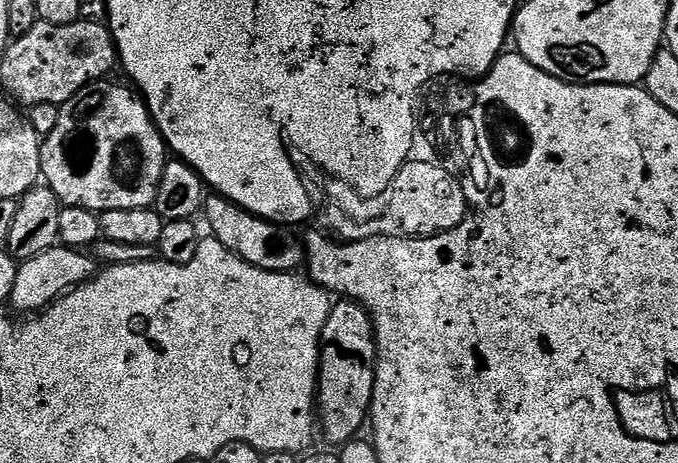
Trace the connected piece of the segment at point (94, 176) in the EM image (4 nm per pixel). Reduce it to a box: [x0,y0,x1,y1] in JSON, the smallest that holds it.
[40,83,170,214]

